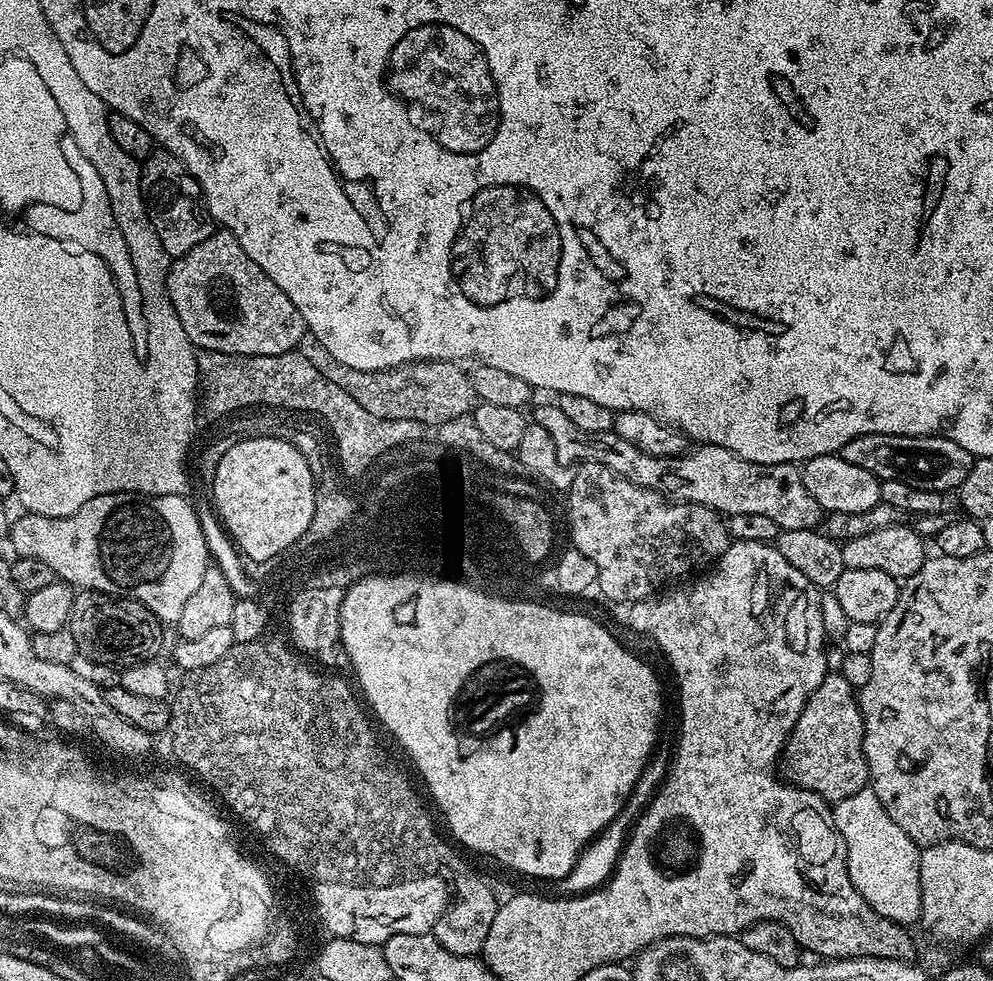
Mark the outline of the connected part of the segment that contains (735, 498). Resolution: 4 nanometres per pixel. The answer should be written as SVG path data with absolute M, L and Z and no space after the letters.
M555 402L538 404L535 405L535 423L550 430L554 446L558 446L558 458L562 458L564 464L575 465L577 462L593 460L638 486L661 492L669 500L681 504L701 504L725 517L734 514L766 514L766 518L774 518L782 530L816 528L821 523L822 509L814 498L810 498L810 490L806 490L796 464L750 462L734 454L731 448L713 444L700 444L683 456L658 458L642 454L638 446L626 442L626 438L616 432L594 434L578 430L577 424Z

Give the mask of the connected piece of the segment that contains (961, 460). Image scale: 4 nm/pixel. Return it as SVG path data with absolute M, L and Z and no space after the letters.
M858 434L858 438L850 438L850 442L846 442L846 446L842 446L838 454L846 462L852 463L853 466L862 466L866 470L870 470L870 474L874 474L880 481L901 480L910 486L918 486L922 490L934 490L941 494L948 494L951 488L952 491L959 489L960 484L965 482L974 461L970 450L965 450L964 447L958 446L958 442L945 436Z

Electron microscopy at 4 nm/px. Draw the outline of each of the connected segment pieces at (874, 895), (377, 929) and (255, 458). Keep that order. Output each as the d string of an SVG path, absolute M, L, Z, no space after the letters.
M871 787L858 790L858 794L850 794L850 798L842 798L835 801L832 808L832 825L836 831L844 837L846 846L846 866L850 874L850 882L854 884L854 890L862 896L875 912L897 922L913 922L920 919L920 907L922 906L922 890L920 889L920 854L921 849L886 814L882 802L878 802L878 794L872 792Z
M418 880L394 888L342 888L342 886L323 886L317 883L319 914L334 932L344 934L344 940L362 942L366 945L382 946L396 934L429 934L434 922L442 915L446 900L446 890L440 880Z
M269 436L238 442L238 446L230 446L230 450L222 454L210 481L215 510L228 535L248 560L267 562L274 554L286 551L295 540L302 538L306 526L310 526L316 505L317 481L314 479L314 469L290 442Z

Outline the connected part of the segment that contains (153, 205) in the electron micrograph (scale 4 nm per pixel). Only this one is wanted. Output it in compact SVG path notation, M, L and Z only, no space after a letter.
M153 150L140 164L140 189L148 217L158 234L161 246L169 258L194 250L198 242L206 242L214 231L214 221L200 183L186 170L186 166L167 150Z

